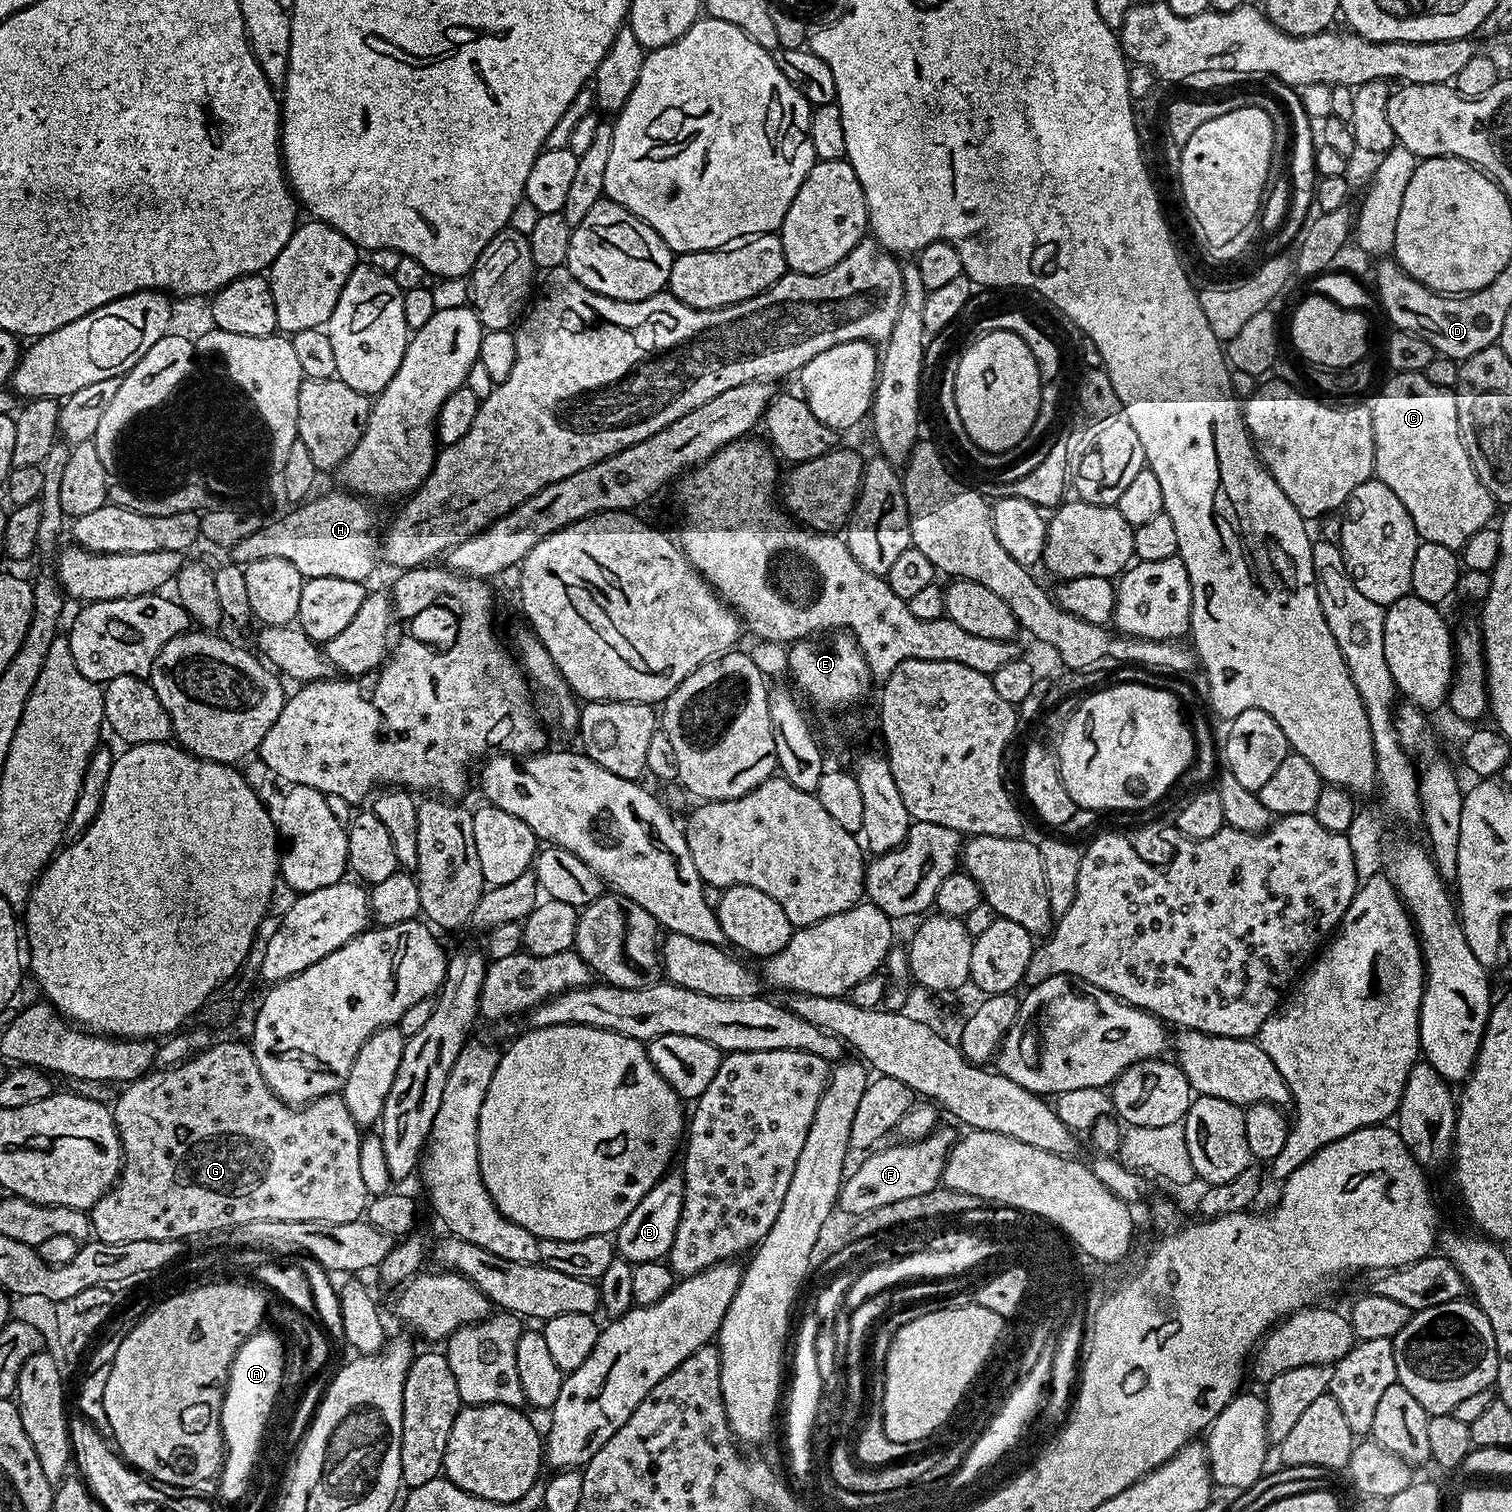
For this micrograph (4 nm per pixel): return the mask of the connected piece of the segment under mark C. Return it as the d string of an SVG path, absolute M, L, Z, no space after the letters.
M1397 372L1391 378L1370 401L1376 447L1375 475L1398 494L1421 541L1463 549L1471 536L1493 523L1498 502L1482 486L1470 462L1458 426L1456 393L1434 386L1434 382L1418 372Z

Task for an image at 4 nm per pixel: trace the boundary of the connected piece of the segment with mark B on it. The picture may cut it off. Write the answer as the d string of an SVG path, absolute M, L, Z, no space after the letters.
M672 1170L663 1176L655 1186L630 1210L630 1218L614 1233L614 1248L619 1259L635 1266L642 1262L664 1260L668 1251L674 1246L674 1234L682 1218L684 1201L684 1177L679 1171Z

